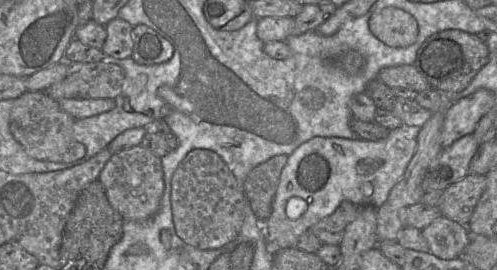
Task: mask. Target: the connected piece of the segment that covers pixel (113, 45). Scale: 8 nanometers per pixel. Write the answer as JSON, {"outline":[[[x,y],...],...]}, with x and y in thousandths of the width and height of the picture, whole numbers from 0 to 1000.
{"outline":[[[233,63],[211,93],[211,107],[215,141],[203,178],[209,200],[233,219],[260,215],[268,189],[268,96]]]}

